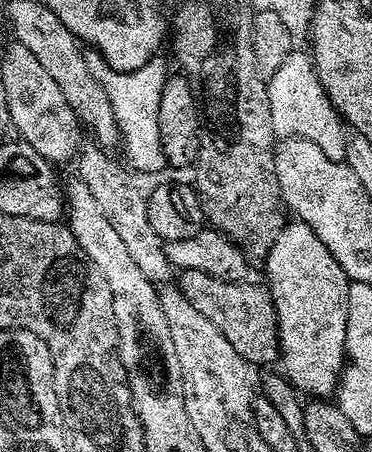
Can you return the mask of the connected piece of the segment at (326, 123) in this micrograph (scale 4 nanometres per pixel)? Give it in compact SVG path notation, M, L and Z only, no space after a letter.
M291 52L284 64L280 64L280 68L269 75L266 91L268 104L272 108L272 128L278 136L312 140L312 144L316 144L316 148L320 148L324 156L337 162L343 161L346 156L347 127L330 103L330 97L324 92L318 75L314 72L311 55L298 53Z

